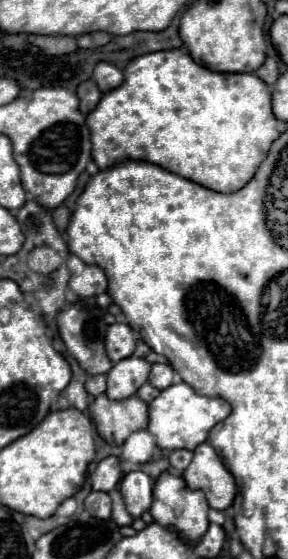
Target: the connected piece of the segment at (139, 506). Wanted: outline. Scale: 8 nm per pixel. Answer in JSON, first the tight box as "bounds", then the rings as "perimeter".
{"bounds":[120,472,154,518],"perimeter":[[[130,472],[120,482],[120,492],[126,504],[126,510],[132,518],[140,518],[144,512],[150,510],[152,504],[152,490],[154,480],[144,472]]]}

